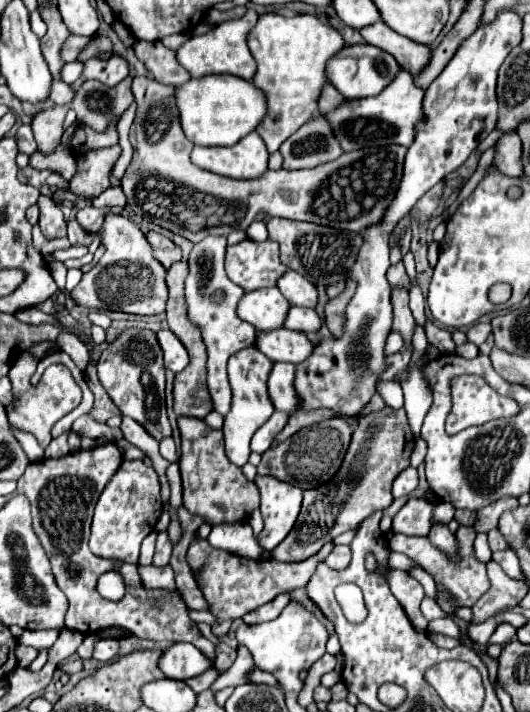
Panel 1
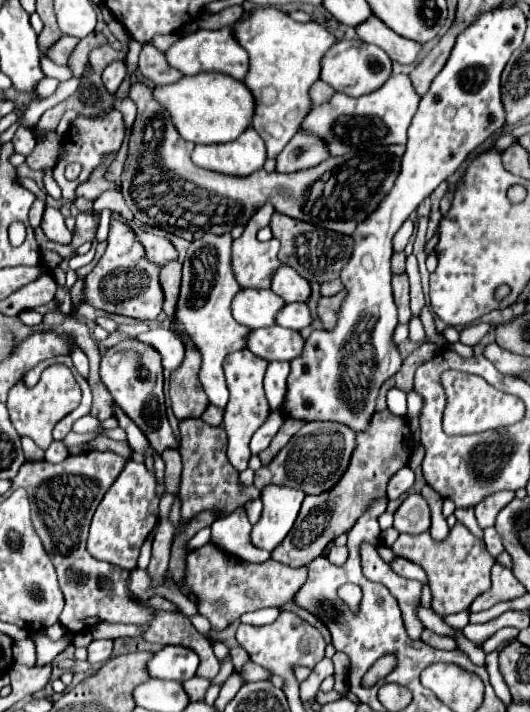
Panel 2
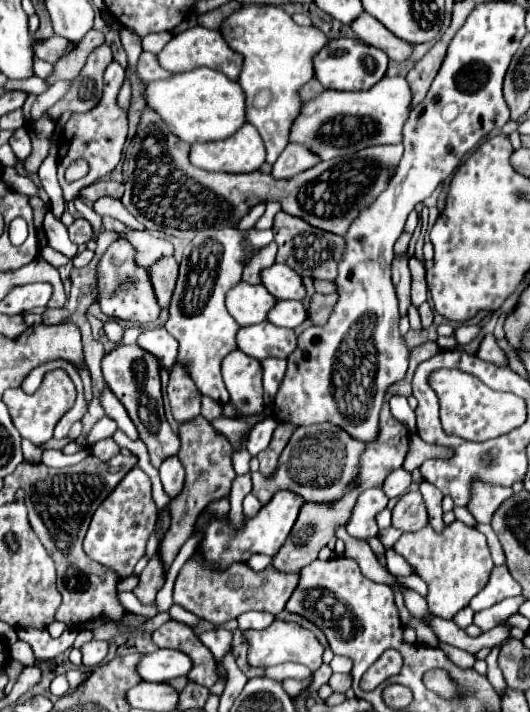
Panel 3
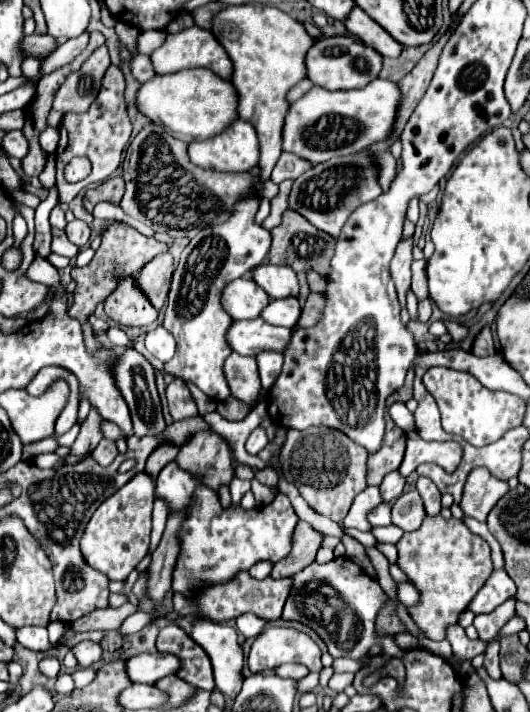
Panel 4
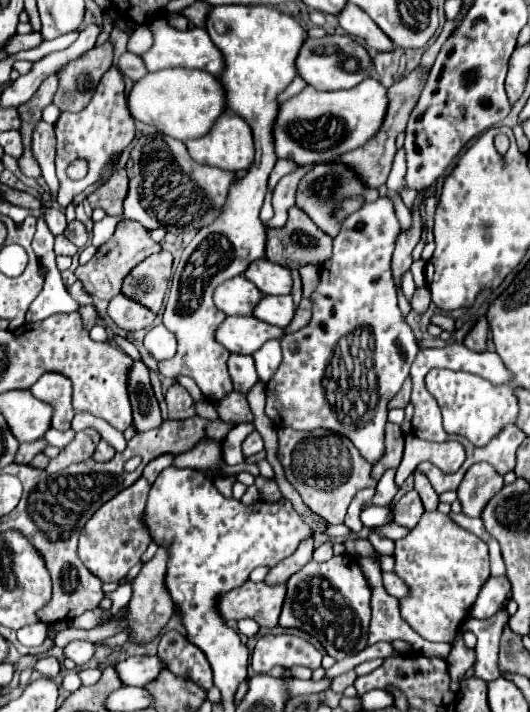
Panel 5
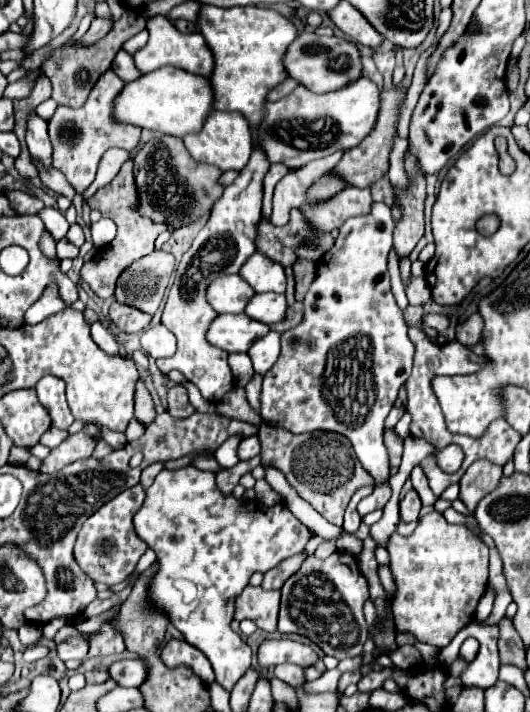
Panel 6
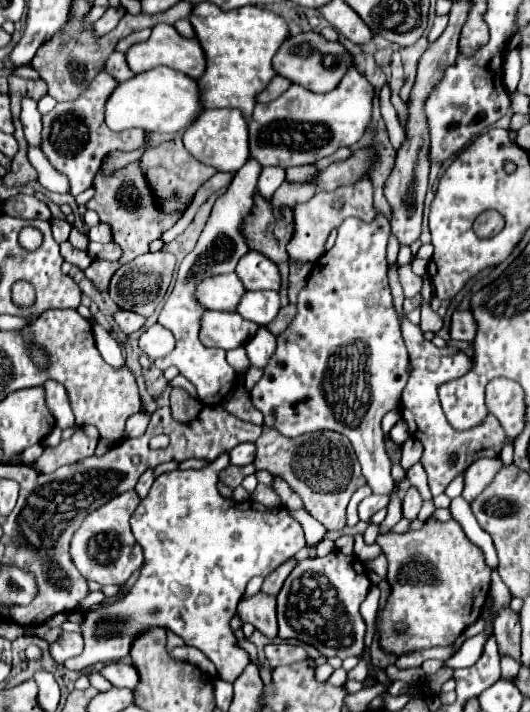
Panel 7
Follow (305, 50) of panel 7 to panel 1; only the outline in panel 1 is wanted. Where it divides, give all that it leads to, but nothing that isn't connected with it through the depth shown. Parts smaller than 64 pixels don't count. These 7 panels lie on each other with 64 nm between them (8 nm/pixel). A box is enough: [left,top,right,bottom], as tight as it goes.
[328,44,400,100]

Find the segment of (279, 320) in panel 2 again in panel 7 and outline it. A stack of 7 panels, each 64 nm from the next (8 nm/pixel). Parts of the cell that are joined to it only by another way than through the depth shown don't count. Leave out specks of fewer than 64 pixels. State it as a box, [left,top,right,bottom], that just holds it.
[236,292,280,326]

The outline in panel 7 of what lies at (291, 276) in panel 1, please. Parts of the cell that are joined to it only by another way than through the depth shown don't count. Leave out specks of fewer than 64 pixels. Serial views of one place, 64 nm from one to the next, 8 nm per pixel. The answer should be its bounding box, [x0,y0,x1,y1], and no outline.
[236,250,280,290]

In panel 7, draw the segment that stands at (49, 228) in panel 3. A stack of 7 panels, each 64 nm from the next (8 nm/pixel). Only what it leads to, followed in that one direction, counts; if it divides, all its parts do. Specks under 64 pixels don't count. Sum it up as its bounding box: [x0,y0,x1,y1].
[60,242,92,270]

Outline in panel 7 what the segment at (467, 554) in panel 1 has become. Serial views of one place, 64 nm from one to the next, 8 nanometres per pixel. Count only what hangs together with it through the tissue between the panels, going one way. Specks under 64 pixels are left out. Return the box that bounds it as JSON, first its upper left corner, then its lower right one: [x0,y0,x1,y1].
[376,520,490,656]

